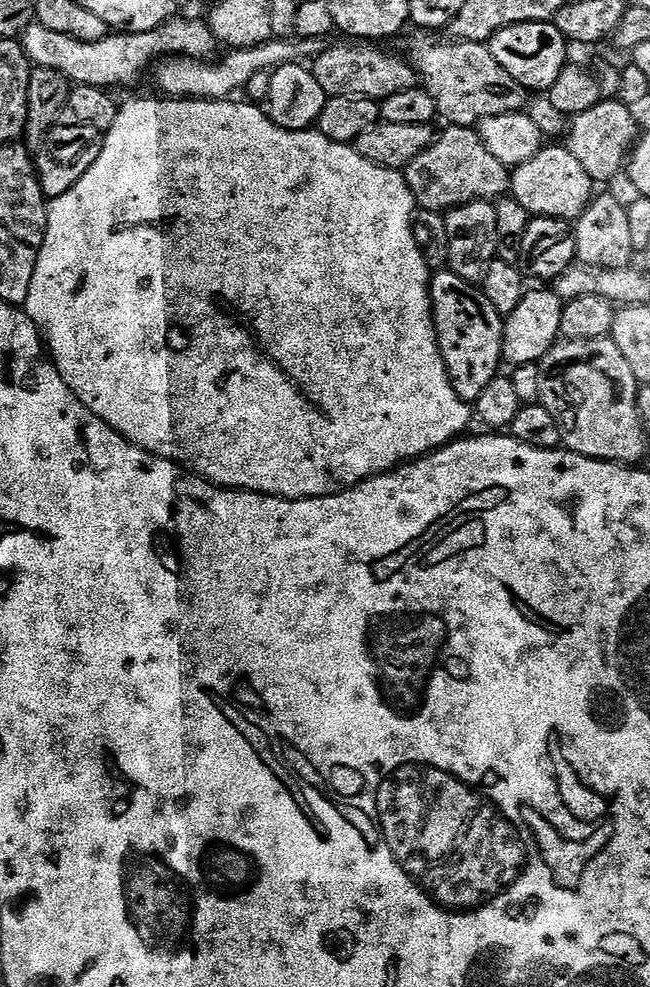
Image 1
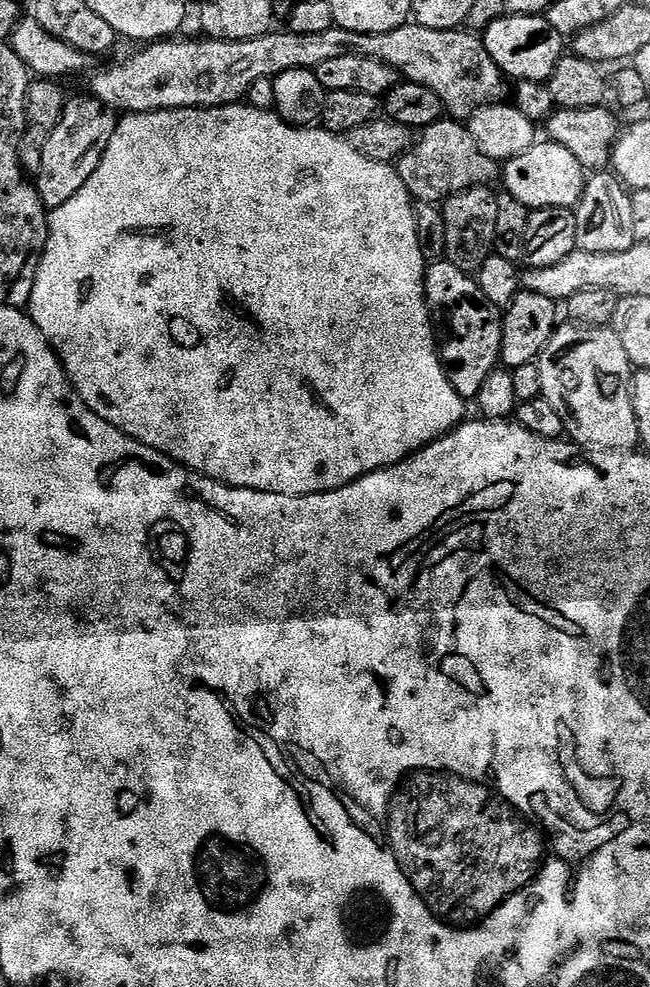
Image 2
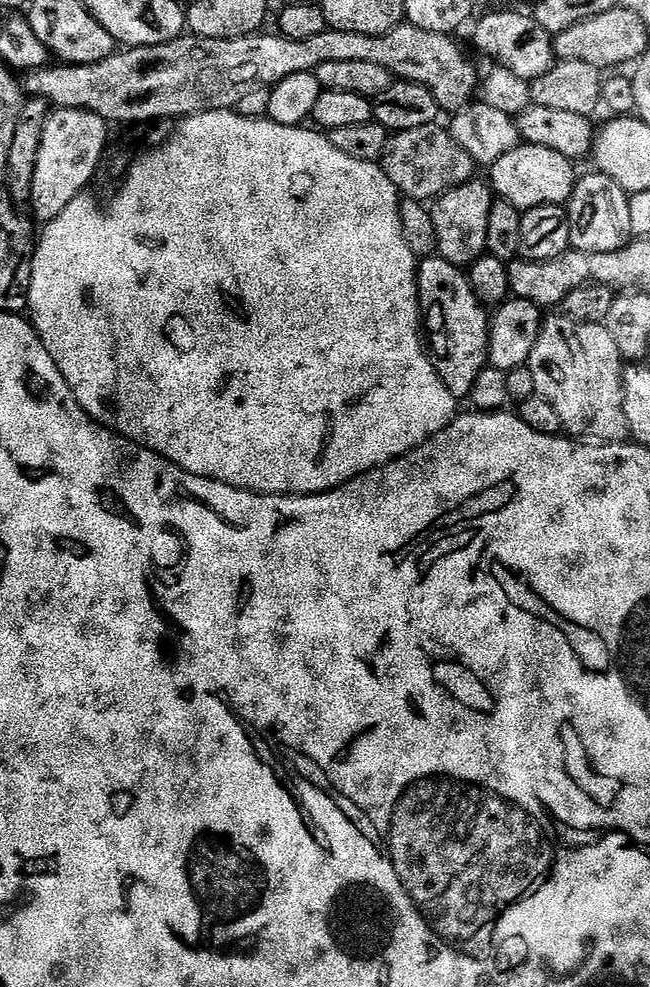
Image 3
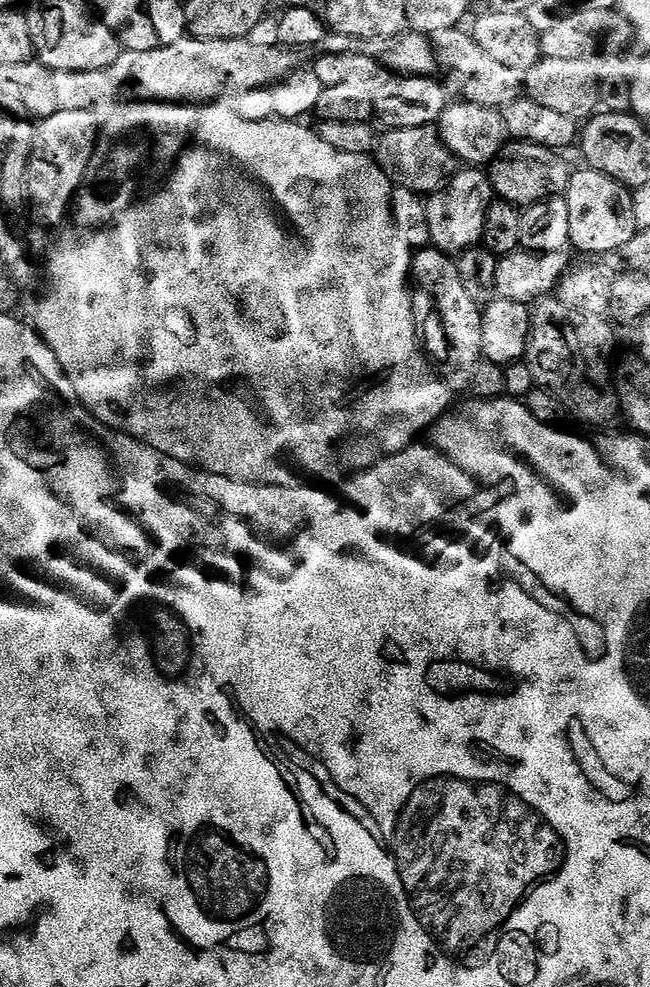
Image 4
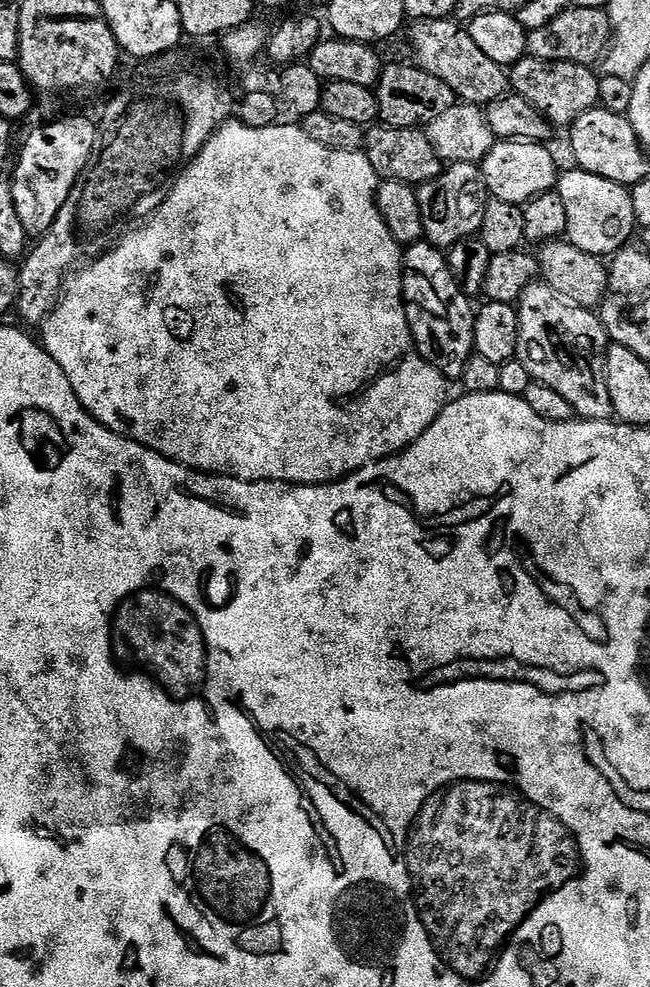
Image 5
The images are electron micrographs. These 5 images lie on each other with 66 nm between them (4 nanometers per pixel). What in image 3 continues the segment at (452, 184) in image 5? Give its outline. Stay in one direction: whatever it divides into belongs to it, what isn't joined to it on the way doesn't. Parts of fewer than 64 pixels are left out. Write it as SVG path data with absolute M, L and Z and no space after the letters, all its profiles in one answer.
M473 178L464 184L454 186L444 192L431 205L430 211L436 235L436 252L451 264L472 265L486 252L486 230L489 229L490 210L494 203L494 193L480 178Z

